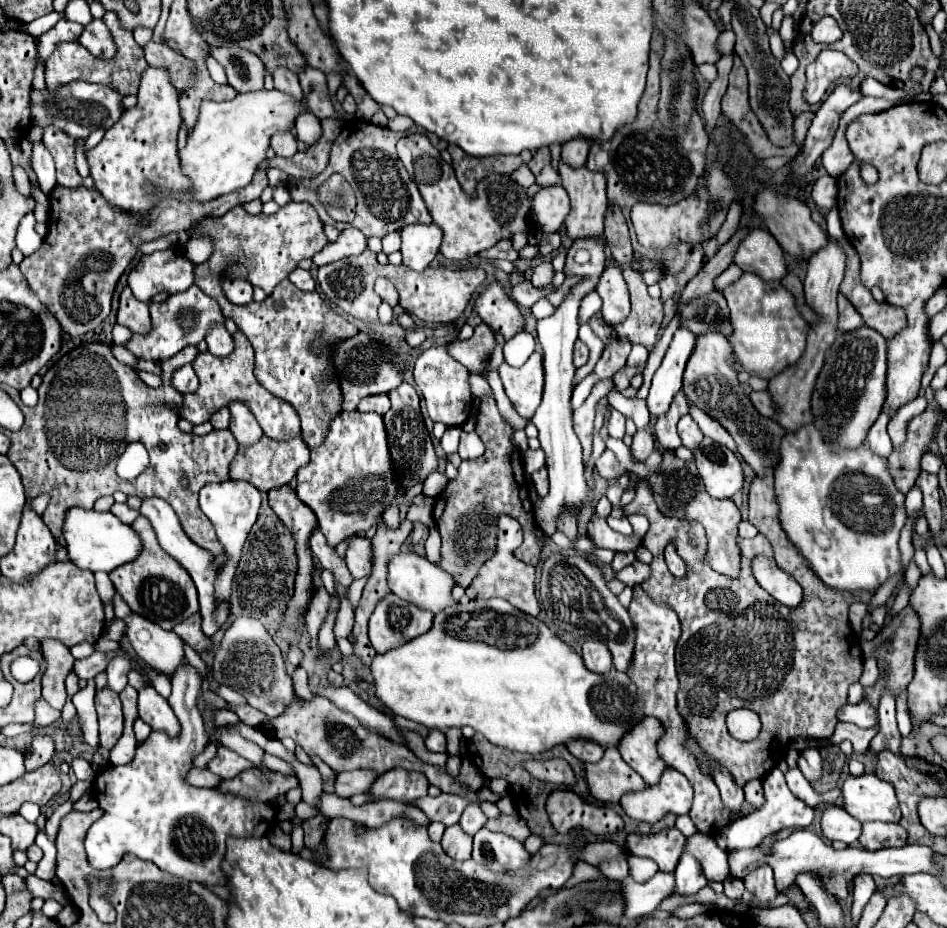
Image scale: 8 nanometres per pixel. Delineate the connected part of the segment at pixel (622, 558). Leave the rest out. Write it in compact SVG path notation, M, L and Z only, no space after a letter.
M628 551L628 553L616 553L616 557L614 557L614 561L612 561L612 569L618 573L620 569L628 567L628 565L634 563L634 561L636 561L636 557L634 557L632 551Z

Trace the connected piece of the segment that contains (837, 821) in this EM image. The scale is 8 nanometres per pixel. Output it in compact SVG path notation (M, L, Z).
M828 805L822 813L822 833L830 841L838 839L850 845L860 837L862 823L854 819L850 813L846 813L846 809Z

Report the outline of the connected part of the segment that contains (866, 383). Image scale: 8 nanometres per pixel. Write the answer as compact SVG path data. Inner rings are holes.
M858 327L840 333L826 353L824 367L812 393L814 427L832 449L858 449L866 441L868 429L878 419L884 405L884 365L886 339L872 327Z

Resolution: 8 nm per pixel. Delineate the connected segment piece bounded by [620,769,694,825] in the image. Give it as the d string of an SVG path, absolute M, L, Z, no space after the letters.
M666 769L658 785L652 785L640 793L624 795L620 805L628 817L652 825L666 813L686 815L692 807L692 799L694 789L690 781L676 769Z

